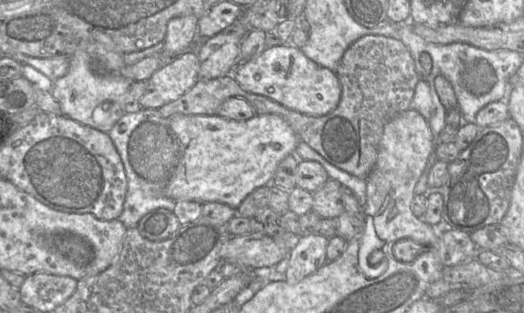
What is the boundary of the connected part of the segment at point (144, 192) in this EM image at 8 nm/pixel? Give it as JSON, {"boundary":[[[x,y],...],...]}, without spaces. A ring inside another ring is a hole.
{"boundary":[[[140,109],[135,113],[125,113],[108,132],[124,165],[127,177],[127,192],[118,220],[127,228],[138,226],[140,219],[149,212],[165,208],[173,211],[176,201],[164,195],[164,189],[171,179],[182,154],[182,145],[170,126],[169,119],[160,115],[157,109]]]}

